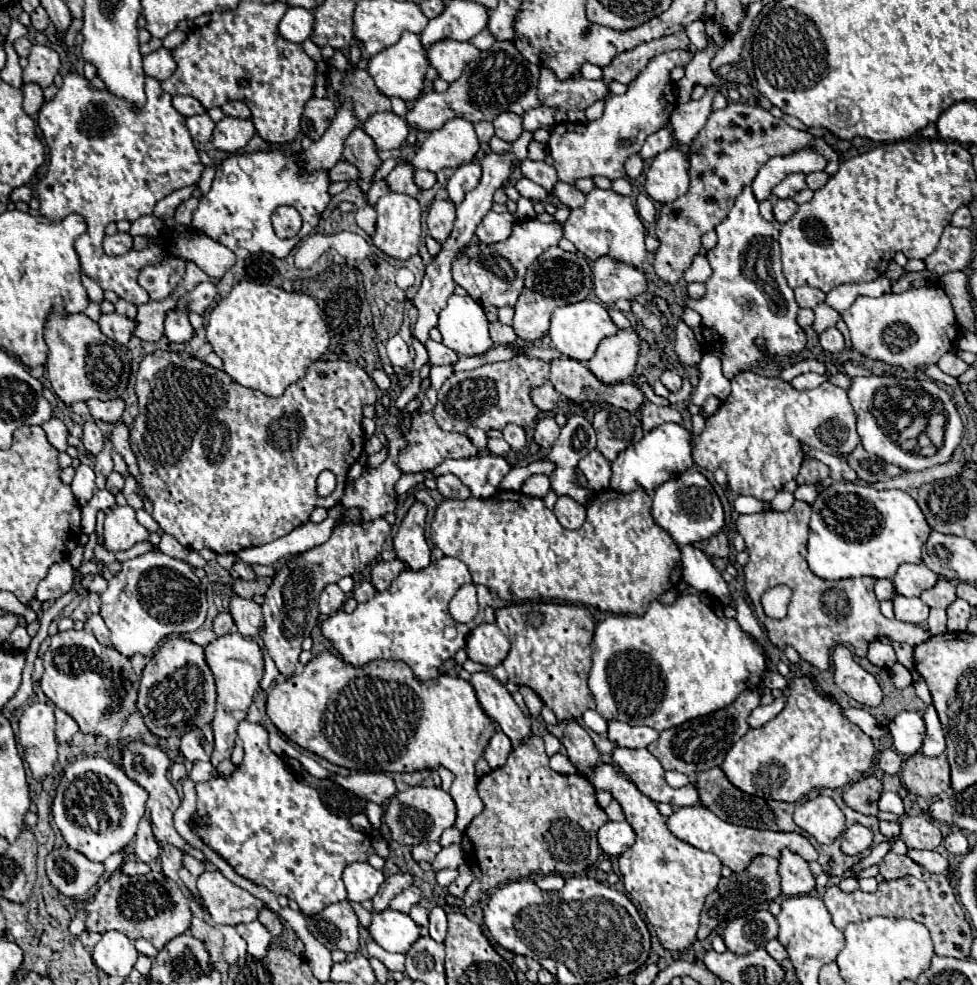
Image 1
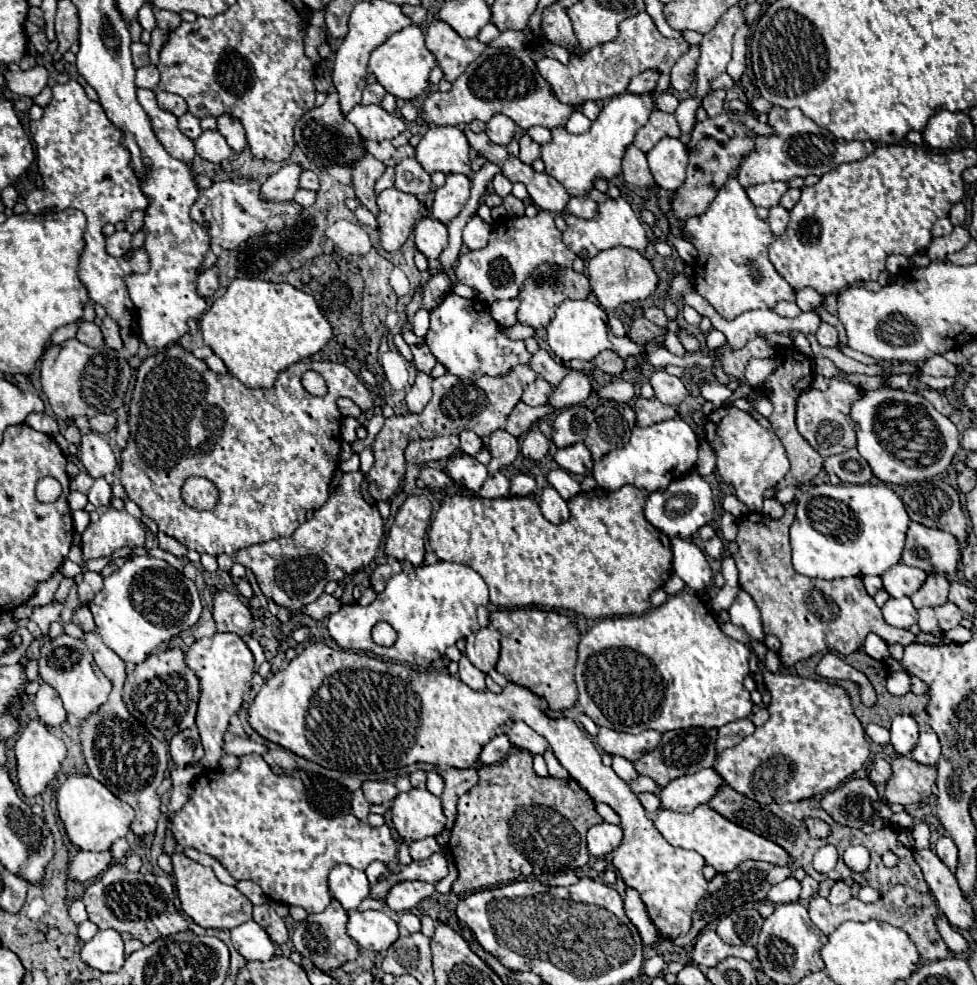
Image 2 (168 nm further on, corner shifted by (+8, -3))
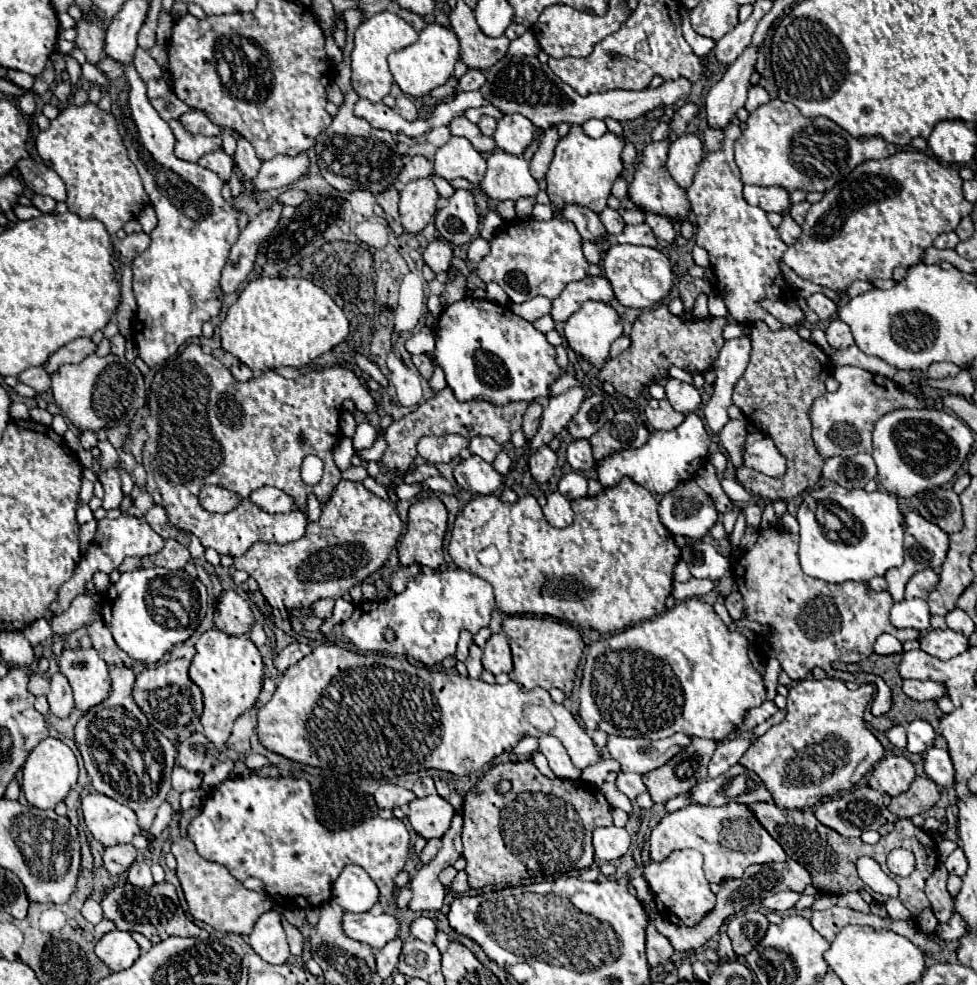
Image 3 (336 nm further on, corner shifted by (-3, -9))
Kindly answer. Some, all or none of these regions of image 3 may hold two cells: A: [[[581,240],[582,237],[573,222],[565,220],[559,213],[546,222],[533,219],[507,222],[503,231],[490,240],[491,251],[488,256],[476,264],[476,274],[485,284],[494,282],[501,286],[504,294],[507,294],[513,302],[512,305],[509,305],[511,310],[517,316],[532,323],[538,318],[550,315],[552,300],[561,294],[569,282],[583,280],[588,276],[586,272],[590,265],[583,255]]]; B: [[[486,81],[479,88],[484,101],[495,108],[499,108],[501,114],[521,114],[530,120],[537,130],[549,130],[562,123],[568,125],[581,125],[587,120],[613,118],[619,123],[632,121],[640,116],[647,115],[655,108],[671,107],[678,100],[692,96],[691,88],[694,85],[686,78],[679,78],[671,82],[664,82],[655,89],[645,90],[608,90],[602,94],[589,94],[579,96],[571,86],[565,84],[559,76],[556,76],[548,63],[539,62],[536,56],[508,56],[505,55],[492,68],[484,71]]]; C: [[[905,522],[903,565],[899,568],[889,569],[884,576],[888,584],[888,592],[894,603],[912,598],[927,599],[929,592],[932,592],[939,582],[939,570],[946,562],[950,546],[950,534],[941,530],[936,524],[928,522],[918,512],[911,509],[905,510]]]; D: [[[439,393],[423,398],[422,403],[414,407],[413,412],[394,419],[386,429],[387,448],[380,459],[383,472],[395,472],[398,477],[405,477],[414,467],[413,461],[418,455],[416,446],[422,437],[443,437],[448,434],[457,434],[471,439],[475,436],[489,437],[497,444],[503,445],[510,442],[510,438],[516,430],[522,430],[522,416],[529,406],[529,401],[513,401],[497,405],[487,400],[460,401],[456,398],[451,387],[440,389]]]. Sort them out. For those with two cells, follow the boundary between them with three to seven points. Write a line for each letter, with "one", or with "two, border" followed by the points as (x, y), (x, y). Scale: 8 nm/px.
A: two, border (551, 301), (542, 295), (535, 295), (520, 303), (513, 303)
B: one
C: two, border (938, 572), (930, 567), (916, 572), (905, 584), (903, 592), (905, 598)
D: one

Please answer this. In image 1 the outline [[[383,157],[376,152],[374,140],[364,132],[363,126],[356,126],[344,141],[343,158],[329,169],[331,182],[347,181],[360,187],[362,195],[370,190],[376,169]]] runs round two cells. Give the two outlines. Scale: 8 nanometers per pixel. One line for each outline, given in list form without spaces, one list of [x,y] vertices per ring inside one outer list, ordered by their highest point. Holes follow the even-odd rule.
[[[356,126],[344,141],[343,159],[360,170],[360,187],[362,195],[370,190],[371,180],[376,169],[380,168],[383,157],[376,152],[374,140],[364,132],[363,126]]]
[[[343,158],[329,169],[328,176],[331,182],[347,181],[350,184],[356,184],[361,177],[360,170],[356,168],[356,165],[352,165]]]

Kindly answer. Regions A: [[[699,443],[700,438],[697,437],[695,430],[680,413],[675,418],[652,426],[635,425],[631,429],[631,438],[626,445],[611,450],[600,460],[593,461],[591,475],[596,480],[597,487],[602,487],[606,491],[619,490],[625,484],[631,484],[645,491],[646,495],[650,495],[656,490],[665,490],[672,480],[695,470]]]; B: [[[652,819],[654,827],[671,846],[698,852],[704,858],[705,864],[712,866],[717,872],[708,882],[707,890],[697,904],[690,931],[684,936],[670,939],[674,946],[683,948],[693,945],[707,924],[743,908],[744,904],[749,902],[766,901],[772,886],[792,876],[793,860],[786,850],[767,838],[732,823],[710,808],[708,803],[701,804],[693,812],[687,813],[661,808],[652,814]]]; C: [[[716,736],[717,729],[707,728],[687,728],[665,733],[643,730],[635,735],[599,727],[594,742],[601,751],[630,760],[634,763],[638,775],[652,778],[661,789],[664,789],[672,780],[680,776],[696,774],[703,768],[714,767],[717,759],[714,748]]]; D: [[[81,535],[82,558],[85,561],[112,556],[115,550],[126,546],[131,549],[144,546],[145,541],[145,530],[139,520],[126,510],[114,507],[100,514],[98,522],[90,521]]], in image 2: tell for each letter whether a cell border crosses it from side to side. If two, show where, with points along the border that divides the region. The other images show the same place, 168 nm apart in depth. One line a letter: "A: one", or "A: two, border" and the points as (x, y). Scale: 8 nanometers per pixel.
A: one
B: two, border (791, 866), (778, 865), (756, 859), (745, 859), (738, 867), (730, 871), (717, 873)
C: two, border (663, 733), (656, 747), (644, 753), (634, 763)
D: one

